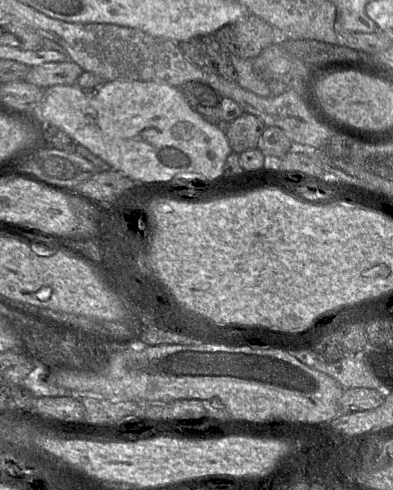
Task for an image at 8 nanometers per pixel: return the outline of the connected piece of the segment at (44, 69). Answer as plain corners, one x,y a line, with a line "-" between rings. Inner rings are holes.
74,61
48,62
31,67
25,81
47,89
55,85
73,85
84,70

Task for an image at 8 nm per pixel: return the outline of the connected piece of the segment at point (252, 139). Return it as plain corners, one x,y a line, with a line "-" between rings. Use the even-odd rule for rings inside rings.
244,112
237,119
225,124
225,133
232,151
240,154
257,148
265,128
266,125
261,119

